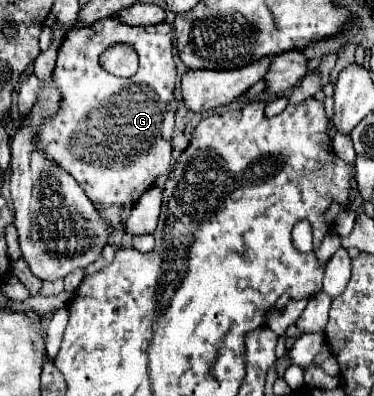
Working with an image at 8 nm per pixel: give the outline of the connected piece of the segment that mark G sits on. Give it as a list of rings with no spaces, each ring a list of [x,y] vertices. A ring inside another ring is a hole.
[[[108,16],[100,18],[88,28],[68,32],[64,44],[58,50],[52,78],[62,94],[60,108],[52,118],[44,122],[44,126],[36,130],[34,142],[46,158],[74,176],[74,180],[82,186],[82,190],[98,210],[108,206],[132,206],[170,166],[174,122],[178,112],[178,102],[174,98],[176,64],[172,58],[172,40],[174,30],[170,28],[170,24],[162,22],[156,26],[130,26],[116,16]],[[114,42],[126,42],[136,48],[140,66],[134,76],[120,78],[114,74],[106,74],[98,66],[98,56],[106,46],[112,46]]]

